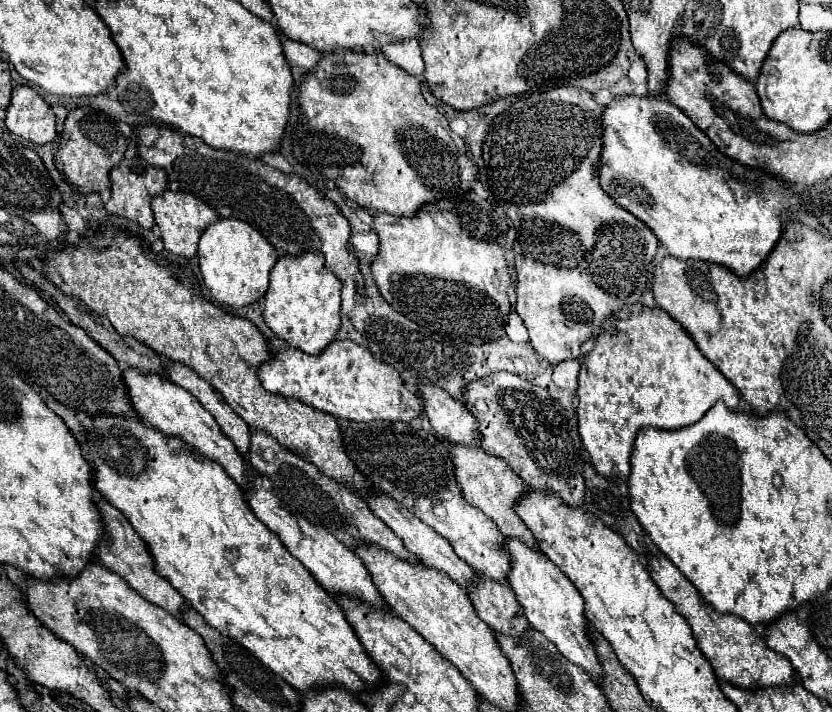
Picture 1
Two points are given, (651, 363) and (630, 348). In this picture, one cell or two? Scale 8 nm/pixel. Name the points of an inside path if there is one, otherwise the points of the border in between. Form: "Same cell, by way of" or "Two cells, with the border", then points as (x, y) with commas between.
Same cell, by way of (651, 358)

